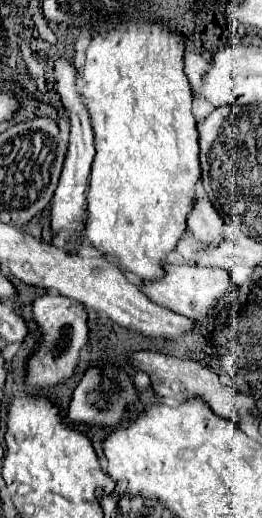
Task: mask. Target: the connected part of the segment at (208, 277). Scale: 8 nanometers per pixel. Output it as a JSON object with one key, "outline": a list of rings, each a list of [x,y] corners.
{"outline":[[[165,264],[165,278],[159,282],[145,282],[143,292],[153,302],[199,322],[199,320],[205,320],[207,316],[215,314],[215,306],[219,306],[221,300],[225,300],[229,288],[231,288],[231,278],[227,276],[227,270],[205,268],[205,266]]]}

